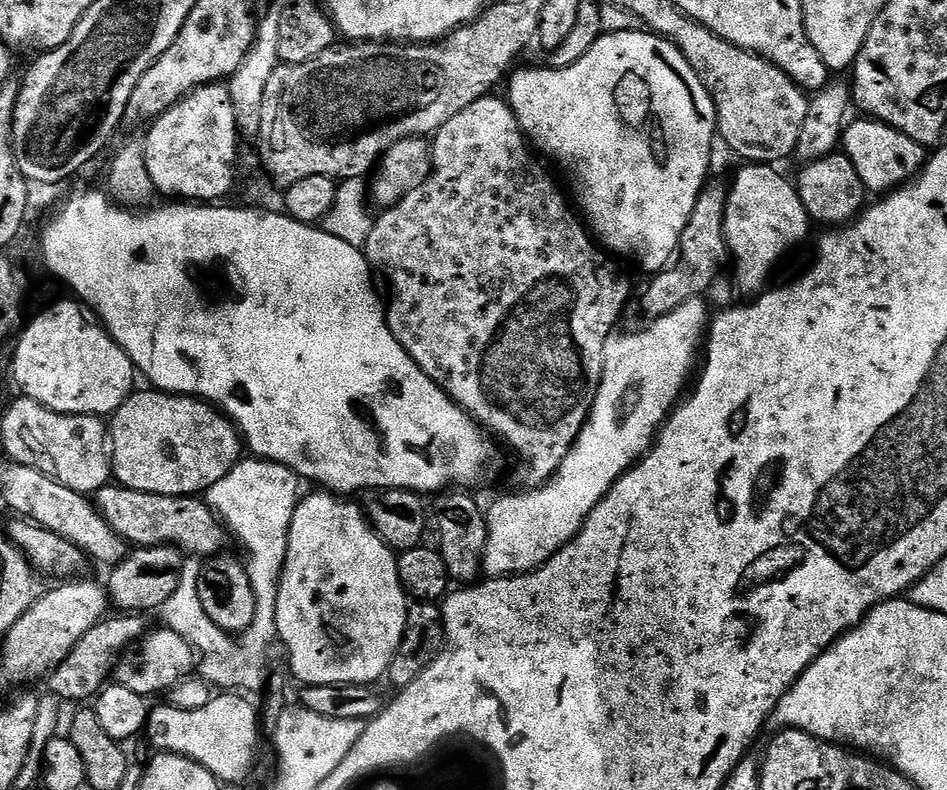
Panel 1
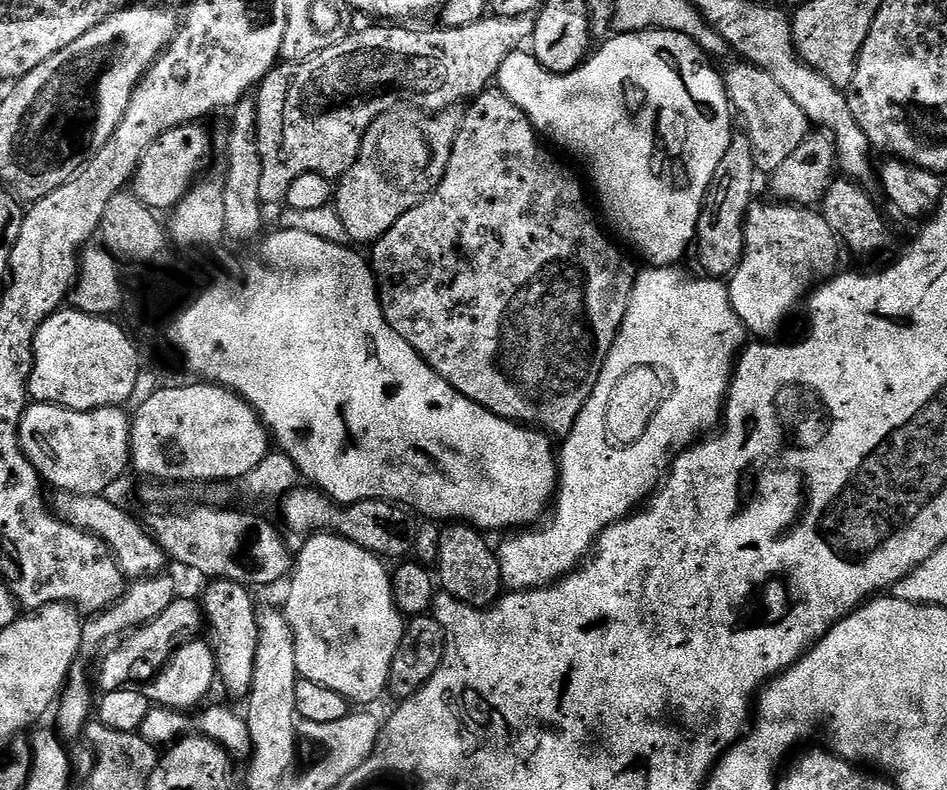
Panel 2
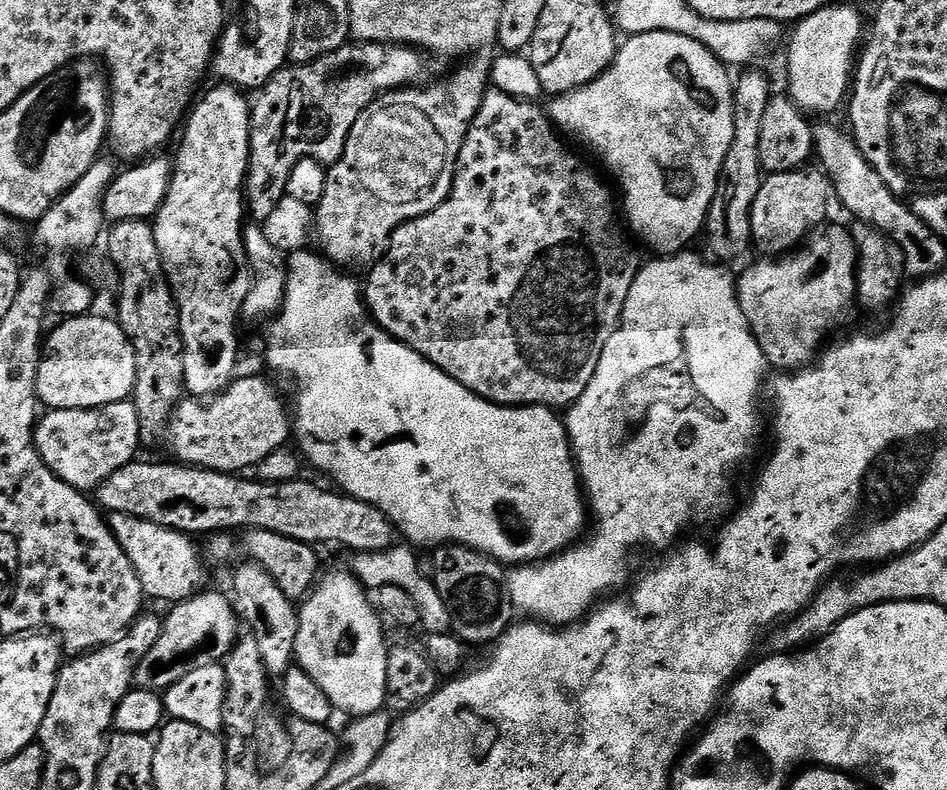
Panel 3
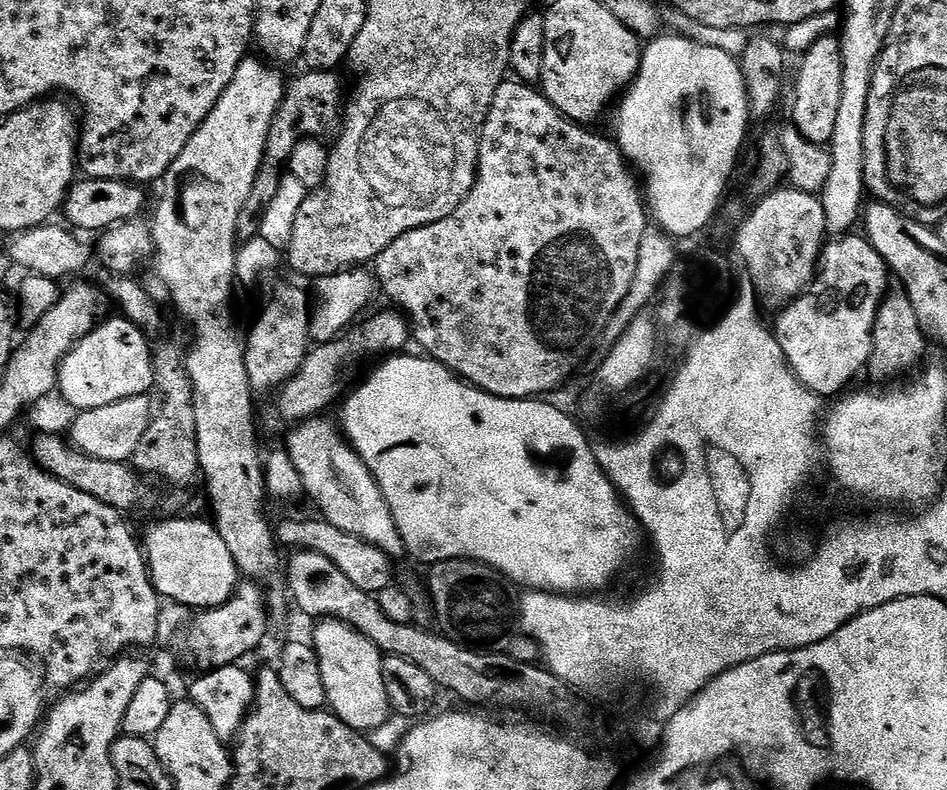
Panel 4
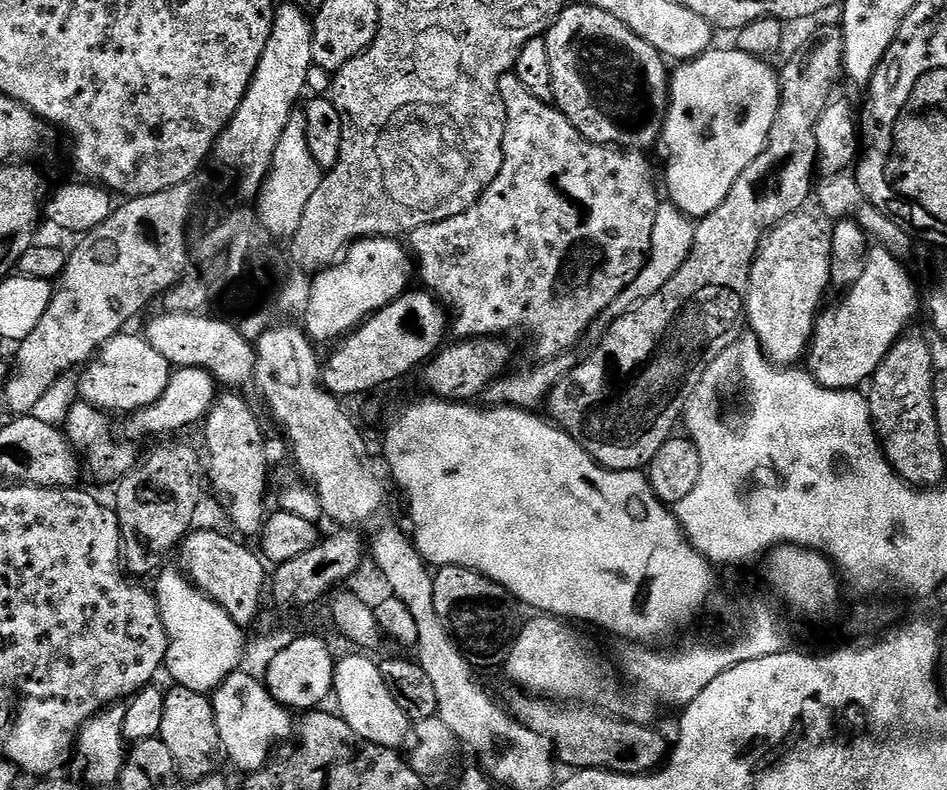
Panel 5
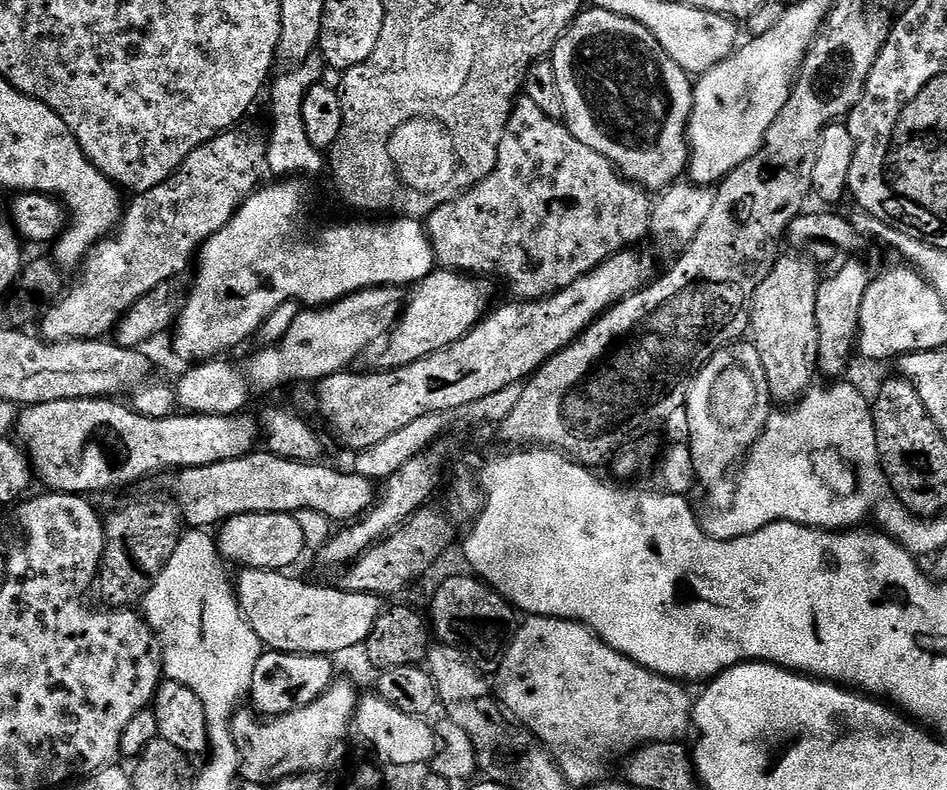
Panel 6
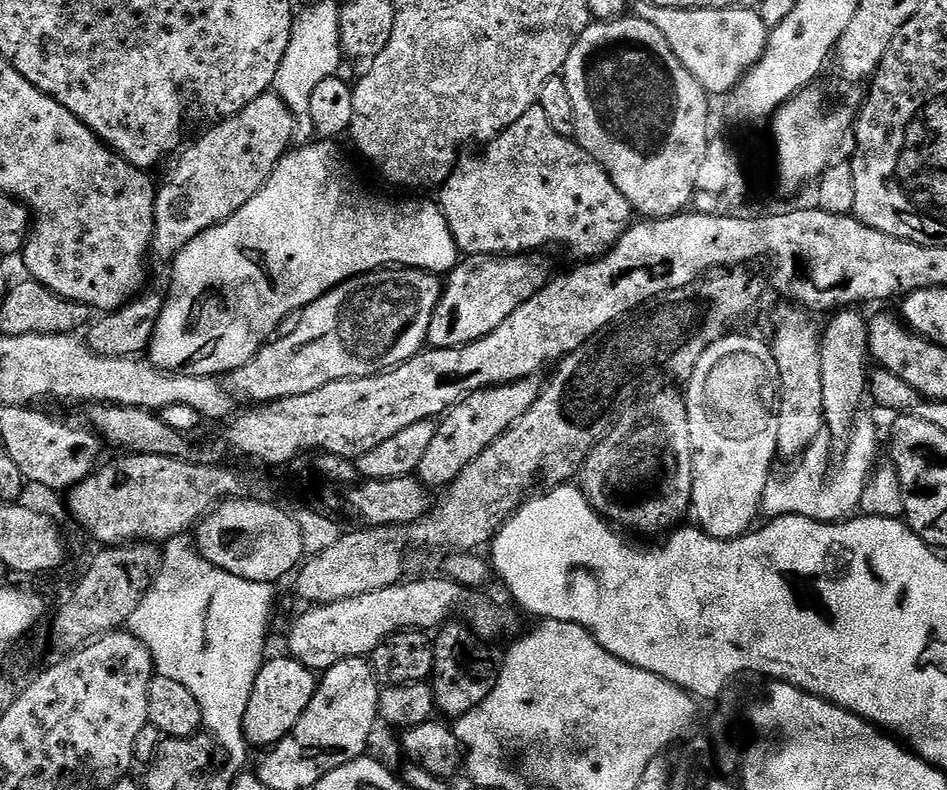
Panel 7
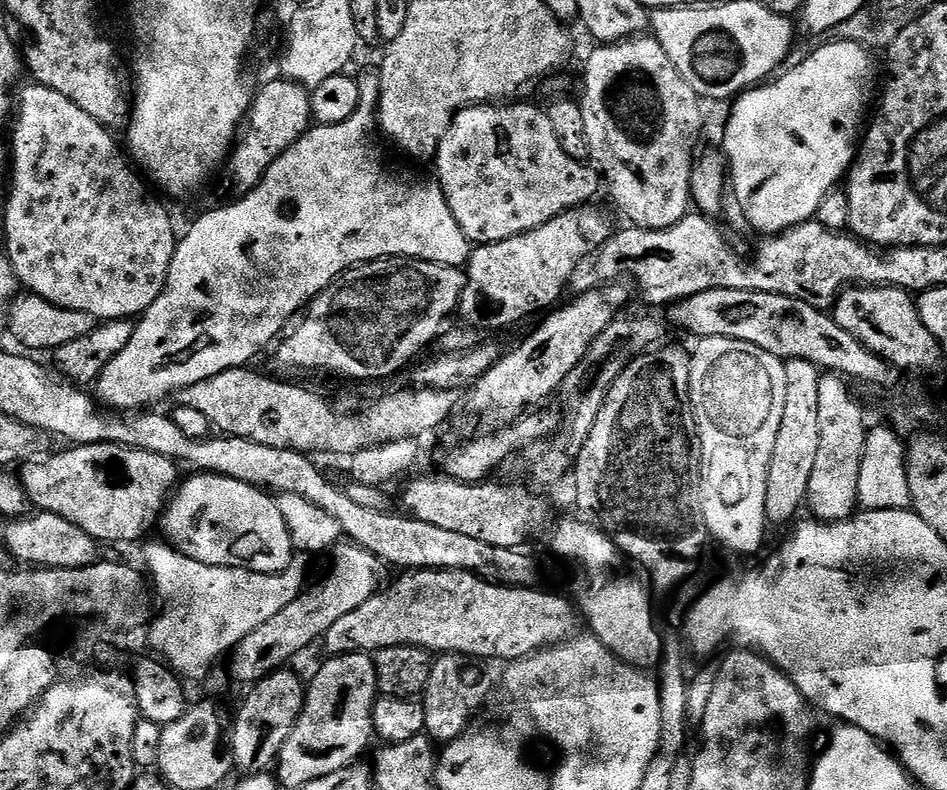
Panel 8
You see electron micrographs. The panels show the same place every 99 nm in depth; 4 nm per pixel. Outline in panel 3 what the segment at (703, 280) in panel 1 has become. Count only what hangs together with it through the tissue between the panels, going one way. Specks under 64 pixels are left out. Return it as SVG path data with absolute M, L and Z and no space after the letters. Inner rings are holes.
M745 71L741 80L734 84L734 142L730 142L730 154L720 171L720 181L712 199L706 221L708 248L717 261L729 262L747 250L752 238L752 207L758 198L762 169L760 166L760 139L762 138L762 118L766 106L770 106L774 89L760 72Z

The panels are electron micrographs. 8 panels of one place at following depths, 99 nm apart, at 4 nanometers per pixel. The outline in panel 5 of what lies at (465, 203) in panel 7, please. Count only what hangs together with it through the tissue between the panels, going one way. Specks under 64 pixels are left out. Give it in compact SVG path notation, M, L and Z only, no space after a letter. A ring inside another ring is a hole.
M515 71L507 72L505 76L500 78L498 82L498 100L502 105L502 159L500 162L500 169L498 174L490 182L490 186L483 192L476 200L474 206L470 206L462 214L458 214L454 218L446 218L442 222L437 224L427 224L426 226L418 226L418 230L414 230L410 234L410 240L412 240L412 246L410 245L411 255L414 257L415 267L420 267L420 280L425 289L431 292L441 305L450 313L450 332L451 335L456 335L456 338L479 338L481 336L491 336L493 338L499 337L500 332L516 332L521 328L526 335L532 339L532 344L536 347L536 352L540 355L541 361L551 360L553 356L563 356L580 340L580 335L595 322L596 318L600 318L606 306L610 304L622 292L626 290L626 286L630 286L630 282L634 282L634 278L638 278L638 274L642 270L642 266L648 261L648 251L652 245L652 230L654 228L654 214L658 207L658 199L656 200L656 184L652 181L652 168L648 165L646 157L640 153L640 150L625 150L619 146L609 146L606 144L596 144L592 140L587 140L583 134L566 117L560 113L560 109L552 104L543 104L538 98L534 98L534 94L530 94L530 90L526 90L526 86L522 86L522 82L517 78Z

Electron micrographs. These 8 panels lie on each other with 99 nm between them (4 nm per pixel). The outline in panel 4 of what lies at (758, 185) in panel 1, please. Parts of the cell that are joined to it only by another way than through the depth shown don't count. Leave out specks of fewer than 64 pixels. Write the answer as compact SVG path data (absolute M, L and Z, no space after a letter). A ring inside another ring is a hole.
M845 234L829 239L824 245L816 279L777 318L774 331L776 340L782 346L782 354L786 354L792 373L817 396L827 398L843 393L849 387L847 384L863 368L865 371L869 367L872 359L872 331L876 326L880 304L890 291L888 280L890 281L890 269L887 262L863 235Z

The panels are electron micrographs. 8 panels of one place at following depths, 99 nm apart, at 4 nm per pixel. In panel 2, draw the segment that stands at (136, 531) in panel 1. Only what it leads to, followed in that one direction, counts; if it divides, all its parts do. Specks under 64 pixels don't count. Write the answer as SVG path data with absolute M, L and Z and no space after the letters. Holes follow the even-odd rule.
M184 506L179 510L156 510L153 511L156 513L146 520L148 531L156 539L158 546L162 546L169 561L177 560L182 567L189 568L192 572L201 572L212 580L233 580L245 586L276 584L291 573L294 567L293 553L288 553L288 544L276 529L272 528L268 532L266 521L252 512L235 512L232 508L220 508L224 506L196 507L200 506Z

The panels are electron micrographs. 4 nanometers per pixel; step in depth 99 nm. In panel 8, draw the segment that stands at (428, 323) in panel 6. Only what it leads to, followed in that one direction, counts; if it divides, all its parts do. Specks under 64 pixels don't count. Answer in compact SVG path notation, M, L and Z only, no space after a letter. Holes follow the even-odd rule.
M596 206L572 208L568 212L563 212L558 218L554 218L526 234L506 238L497 244L479 245L469 255L466 265L464 292L460 295L458 309L458 316L464 319L461 321L473 330L508 328L511 324L522 323L527 316L532 316L535 312L543 313L545 310L559 305L564 287L567 284L569 287L573 283L574 277L581 271L585 261L595 257L596 253L604 247L605 242L614 235L611 218L602 209L592 207Z

